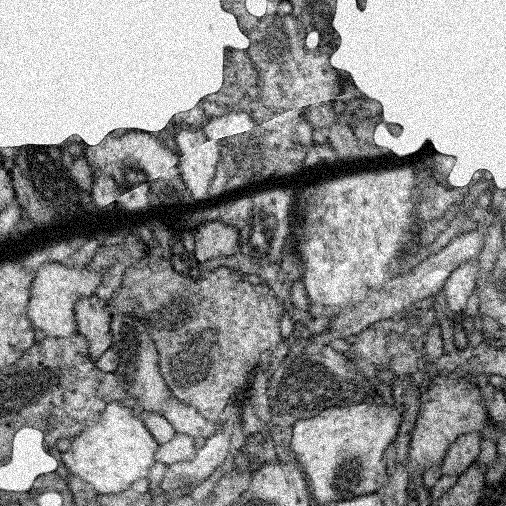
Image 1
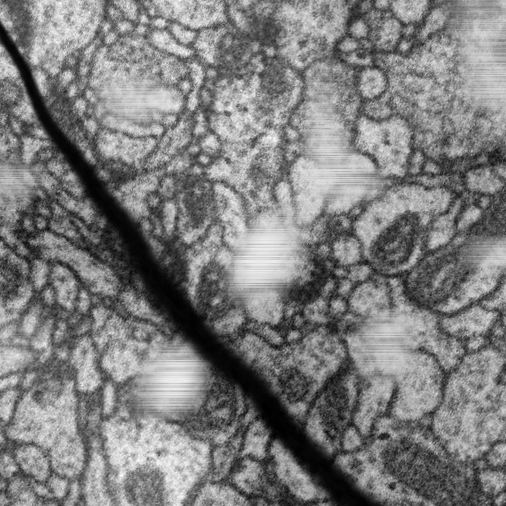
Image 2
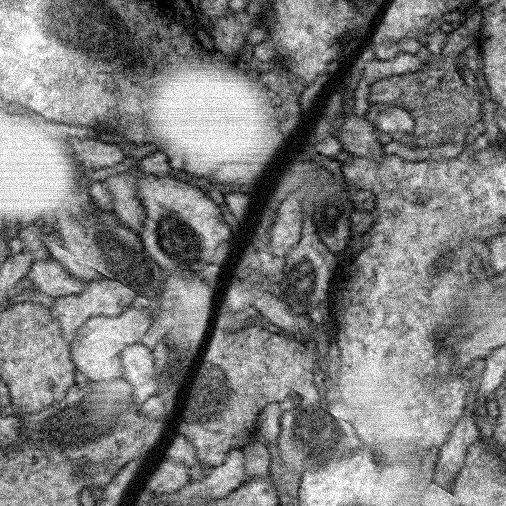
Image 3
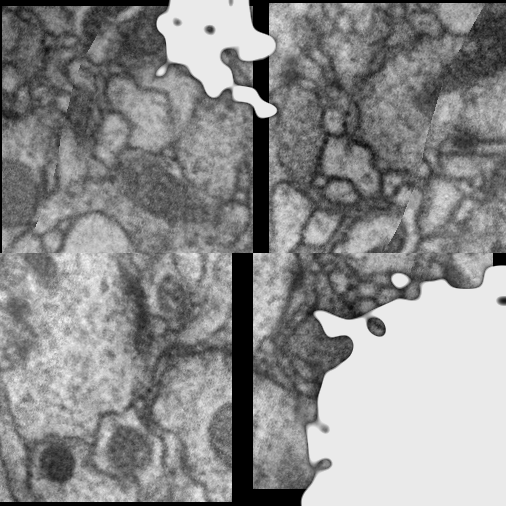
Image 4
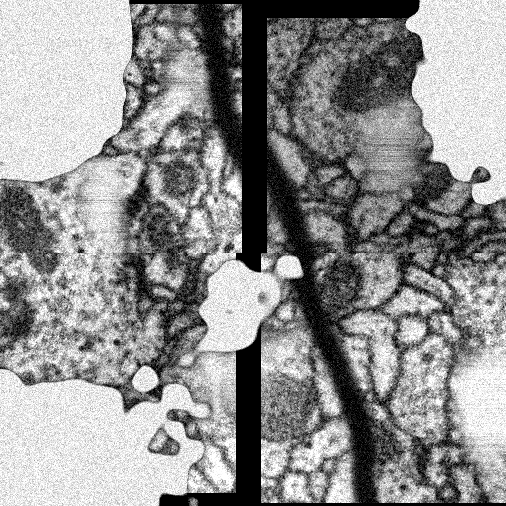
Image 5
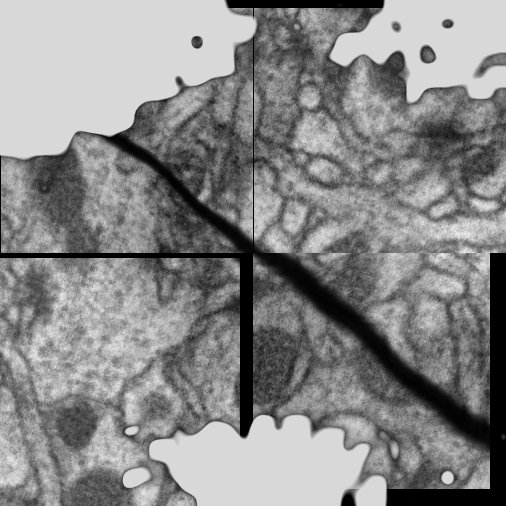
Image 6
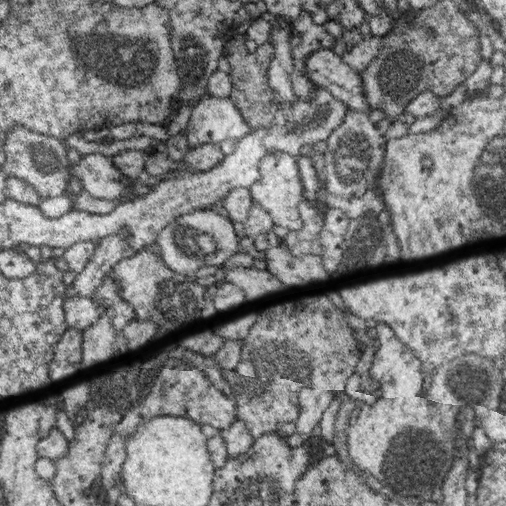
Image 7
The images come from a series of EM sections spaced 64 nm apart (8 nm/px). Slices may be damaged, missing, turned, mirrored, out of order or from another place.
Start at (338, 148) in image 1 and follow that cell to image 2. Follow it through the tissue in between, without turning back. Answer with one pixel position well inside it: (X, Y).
(176, 140)

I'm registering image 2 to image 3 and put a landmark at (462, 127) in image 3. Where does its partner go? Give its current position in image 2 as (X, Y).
(101, 92)

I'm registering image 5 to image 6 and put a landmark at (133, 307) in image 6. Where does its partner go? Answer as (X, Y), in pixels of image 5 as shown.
(113, 319)

